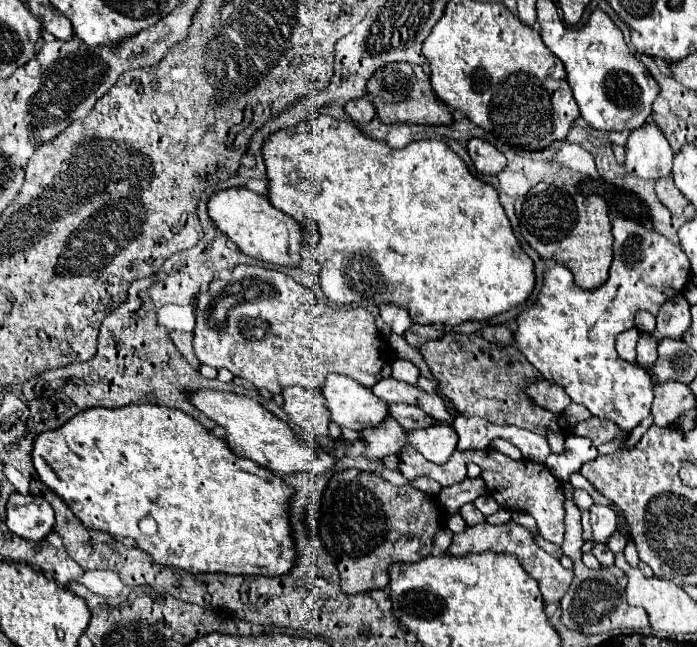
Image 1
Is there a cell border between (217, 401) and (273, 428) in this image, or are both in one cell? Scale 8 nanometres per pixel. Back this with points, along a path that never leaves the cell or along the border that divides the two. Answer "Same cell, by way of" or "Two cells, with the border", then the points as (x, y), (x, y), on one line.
Same cell, by way of (245, 414)

